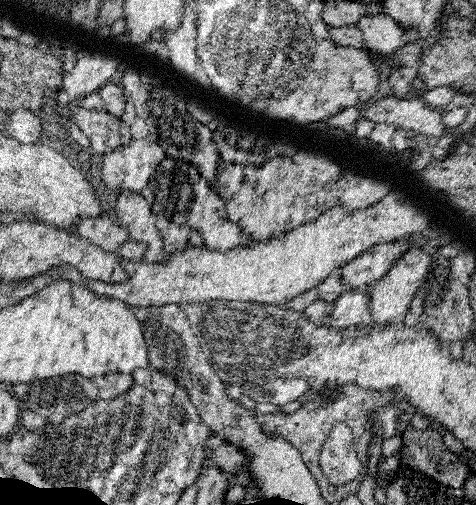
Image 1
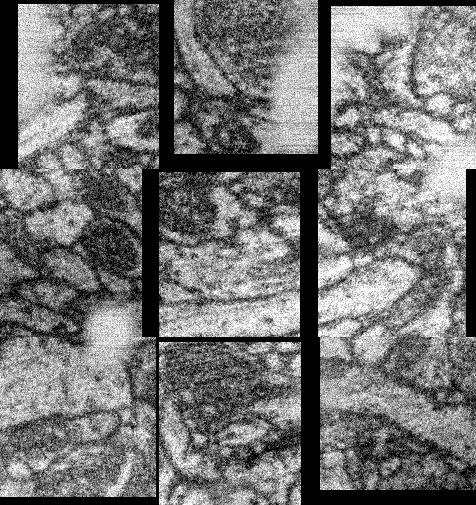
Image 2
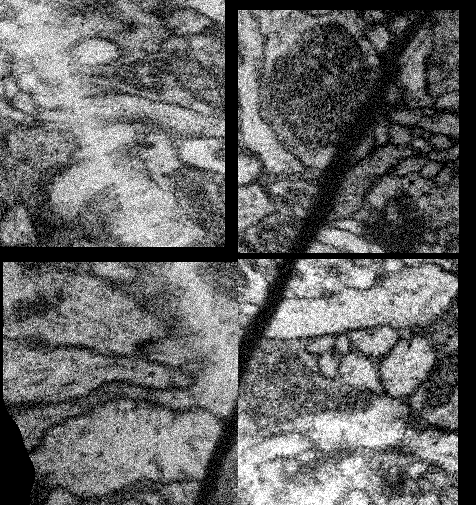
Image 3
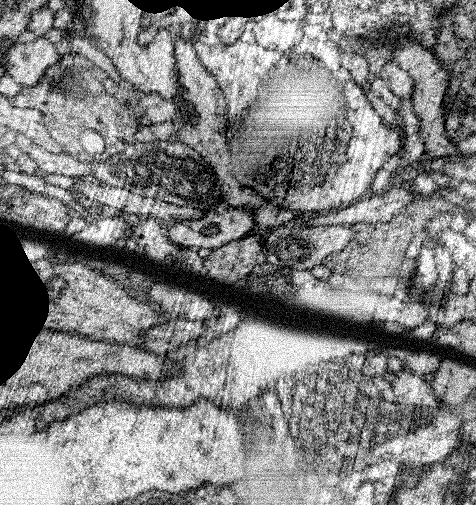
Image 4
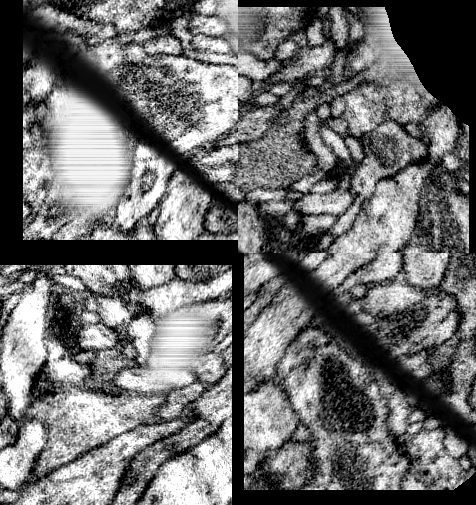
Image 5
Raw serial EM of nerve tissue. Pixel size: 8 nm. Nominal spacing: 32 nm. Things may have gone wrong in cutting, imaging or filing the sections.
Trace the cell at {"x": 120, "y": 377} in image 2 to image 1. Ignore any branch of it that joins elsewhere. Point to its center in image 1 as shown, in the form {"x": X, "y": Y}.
{"x": 54, "y": 332}

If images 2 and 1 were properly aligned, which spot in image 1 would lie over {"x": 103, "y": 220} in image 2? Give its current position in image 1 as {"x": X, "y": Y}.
{"x": 172, "y": 158}

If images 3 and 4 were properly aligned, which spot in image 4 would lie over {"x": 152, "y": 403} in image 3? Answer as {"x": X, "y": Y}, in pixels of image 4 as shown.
{"x": 151, "y": 401}

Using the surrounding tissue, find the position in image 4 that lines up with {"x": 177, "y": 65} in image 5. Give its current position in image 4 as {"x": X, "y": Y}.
{"x": 351, "y": 94}

